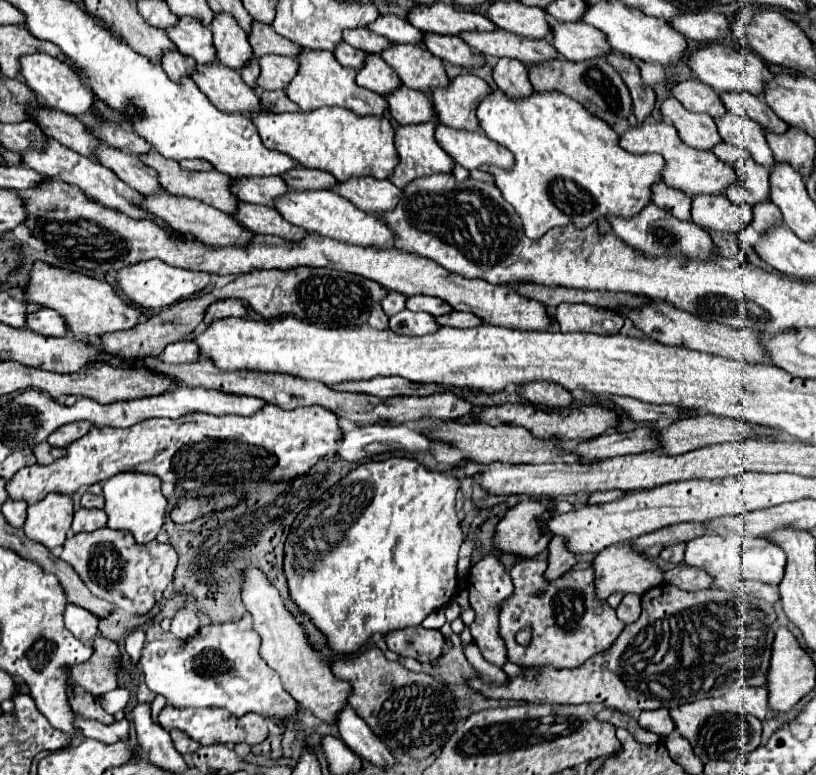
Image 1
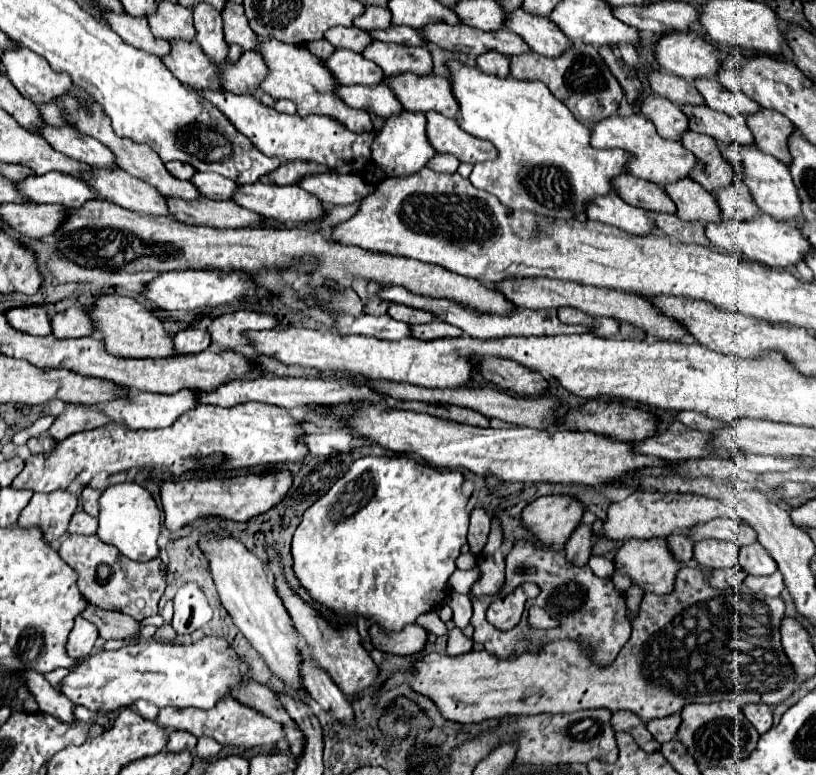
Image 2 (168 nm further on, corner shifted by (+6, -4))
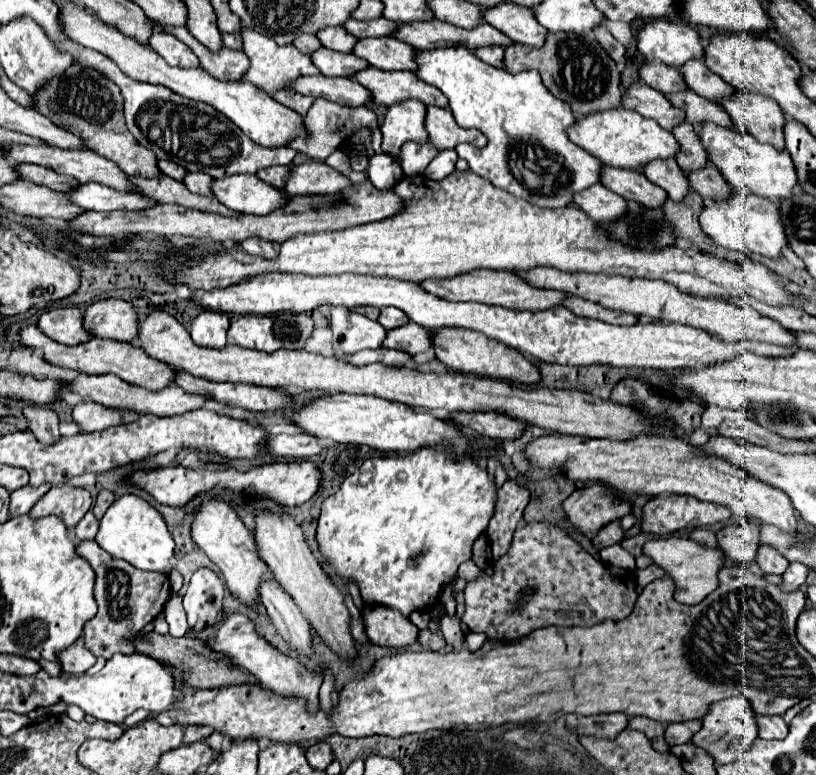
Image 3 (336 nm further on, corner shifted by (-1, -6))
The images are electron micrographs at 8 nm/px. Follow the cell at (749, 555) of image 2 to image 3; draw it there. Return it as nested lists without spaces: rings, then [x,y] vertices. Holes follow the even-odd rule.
[[[762,544],[762,546],[760,546],[756,560],[758,560],[760,568],[762,568],[766,574],[784,574],[786,568],[790,566],[790,562],[784,560],[784,556],[782,556],[776,548],[772,548],[772,546],[768,546],[768,544]]]

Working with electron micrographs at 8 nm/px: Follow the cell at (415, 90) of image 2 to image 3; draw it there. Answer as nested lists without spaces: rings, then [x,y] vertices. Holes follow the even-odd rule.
[[[364,68],[352,76],[358,84],[362,84],[368,92],[372,102],[382,106],[392,106],[398,100],[416,98],[420,102],[434,104],[440,108],[448,108],[446,96],[426,82],[422,82],[414,72],[384,72],[378,68]]]

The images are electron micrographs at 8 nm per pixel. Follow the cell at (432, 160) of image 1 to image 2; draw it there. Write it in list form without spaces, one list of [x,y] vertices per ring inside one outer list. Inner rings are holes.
[[[401,112],[397,116],[385,120],[383,128],[375,136],[373,150],[371,150],[375,164],[385,172],[385,176],[417,174],[417,170],[425,168],[427,162],[437,154],[427,140],[425,124],[427,124],[425,114],[411,114],[411,112]]]

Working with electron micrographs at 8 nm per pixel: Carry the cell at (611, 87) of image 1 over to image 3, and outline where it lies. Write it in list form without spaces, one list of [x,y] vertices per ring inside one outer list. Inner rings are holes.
[[[550,32],[546,36],[544,46],[530,48],[524,44],[512,44],[506,48],[504,54],[504,70],[510,74],[518,74],[524,70],[538,70],[542,76],[544,86],[558,96],[560,100],[568,102],[574,116],[584,116],[598,110],[610,110],[620,106],[620,72],[616,62],[596,44],[592,32],[574,34],[574,32]]]

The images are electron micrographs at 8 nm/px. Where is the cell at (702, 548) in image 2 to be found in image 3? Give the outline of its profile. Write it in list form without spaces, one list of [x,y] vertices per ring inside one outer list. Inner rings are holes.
[[[738,522],[724,526],[718,534],[718,546],[724,550],[728,560],[750,562],[756,558],[760,546],[760,526],[754,522]]]

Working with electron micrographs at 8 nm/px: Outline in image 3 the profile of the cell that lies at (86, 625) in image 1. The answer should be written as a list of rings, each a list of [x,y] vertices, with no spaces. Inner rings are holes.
[[[76,640],[70,648],[62,650],[56,656],[58,656],[58,662],[60,662],[64,674],[84,674],[96,662],[92,652],[88,652],[84,648],[84,640]]]

